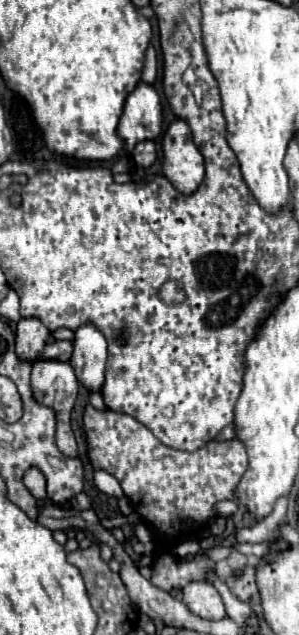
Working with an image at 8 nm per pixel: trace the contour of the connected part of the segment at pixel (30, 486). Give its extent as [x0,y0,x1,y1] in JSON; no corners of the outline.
[25,468,45,498]

